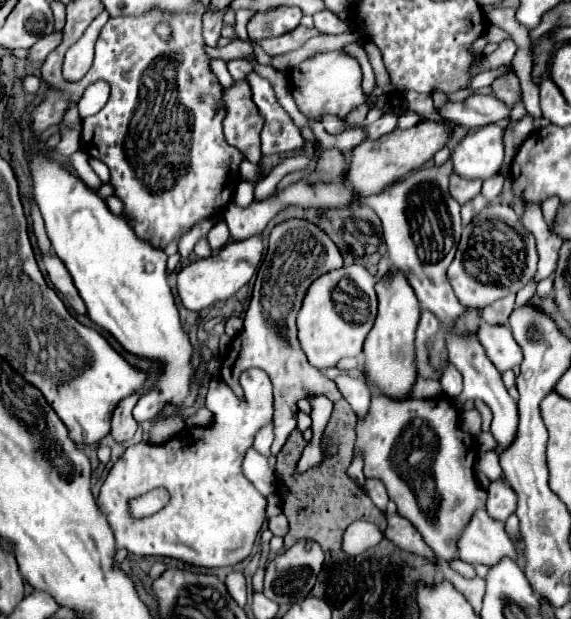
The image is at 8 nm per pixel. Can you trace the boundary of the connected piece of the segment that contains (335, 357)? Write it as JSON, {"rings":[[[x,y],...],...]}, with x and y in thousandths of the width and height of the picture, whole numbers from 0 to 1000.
{"rings":[[[599,430],[592,436],[581,436],[581,439],[571,439],[567,446],[553,449],[546,456],[546,462],[539,465],[539,472],[532,475],[532,485],[529,485],[529,494],[525,494],[525,504],[522,504],[522,514],[518,514],[518,527],[522,527],[522,549],[525,549],[525,562],[529,569],[536,572],[539,585],[564,598],[564,595],[581,595],[588,591],[588,585],[602,575],[627,575],[634,569],[634,556],[637,556],[637,546],[644,543],[648,530],[651,530],[651,520],[655,514],[644,507],[641,520],[634,523],[616,523],[616,520],[606,520],[585,498],[585,488],[581,488],[581,468],[588,465],[588,459],[606,449],[613,456],[620,456],[627,465],[637,465],[637,472],[651,472],[651,475],[641,475],[644,481],[644,504],[655,504],[655,494],[658,494],[658,472],[655,472],[655,459],[662,456],[662,446],[658,443],[644,443],[641,433],[634,430]]]}

